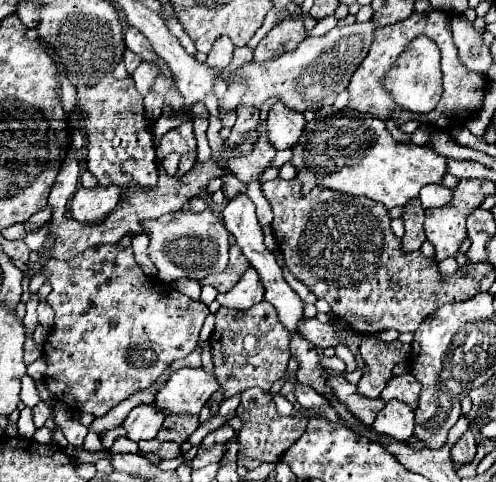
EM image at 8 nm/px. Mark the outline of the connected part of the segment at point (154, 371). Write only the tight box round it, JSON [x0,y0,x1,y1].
[39,244,209,416]

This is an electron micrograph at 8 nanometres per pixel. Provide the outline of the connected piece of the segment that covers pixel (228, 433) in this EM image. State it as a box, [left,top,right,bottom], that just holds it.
[201,424,235,448]

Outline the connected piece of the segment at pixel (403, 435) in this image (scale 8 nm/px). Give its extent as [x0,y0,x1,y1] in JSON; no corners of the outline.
[373,400,415,440]

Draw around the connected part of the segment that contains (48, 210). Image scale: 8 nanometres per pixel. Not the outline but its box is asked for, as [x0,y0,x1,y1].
[27,204,53,228]

